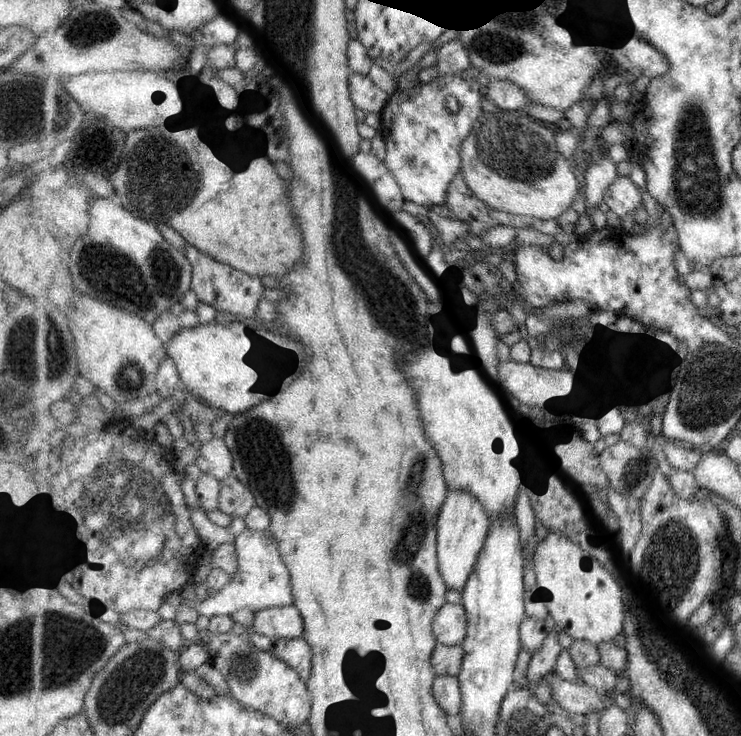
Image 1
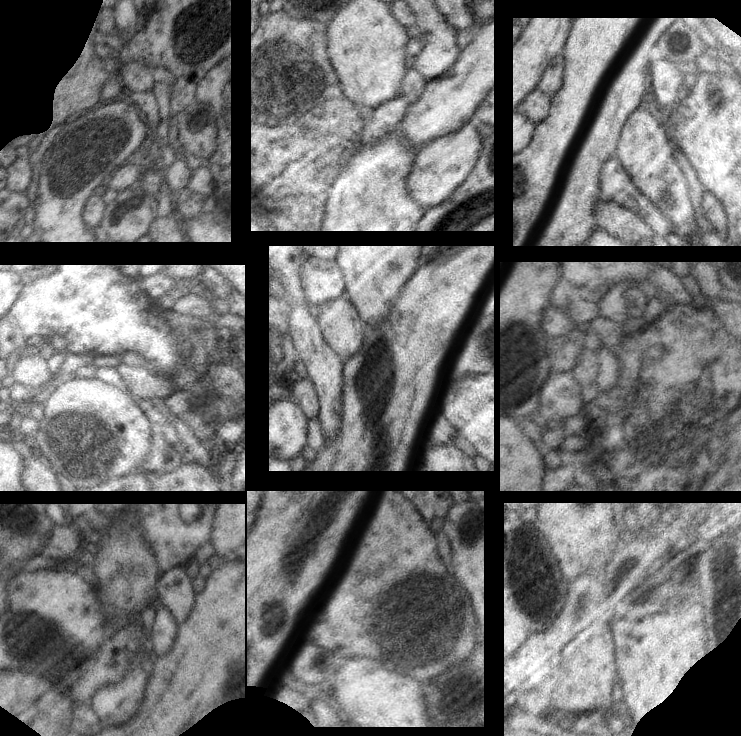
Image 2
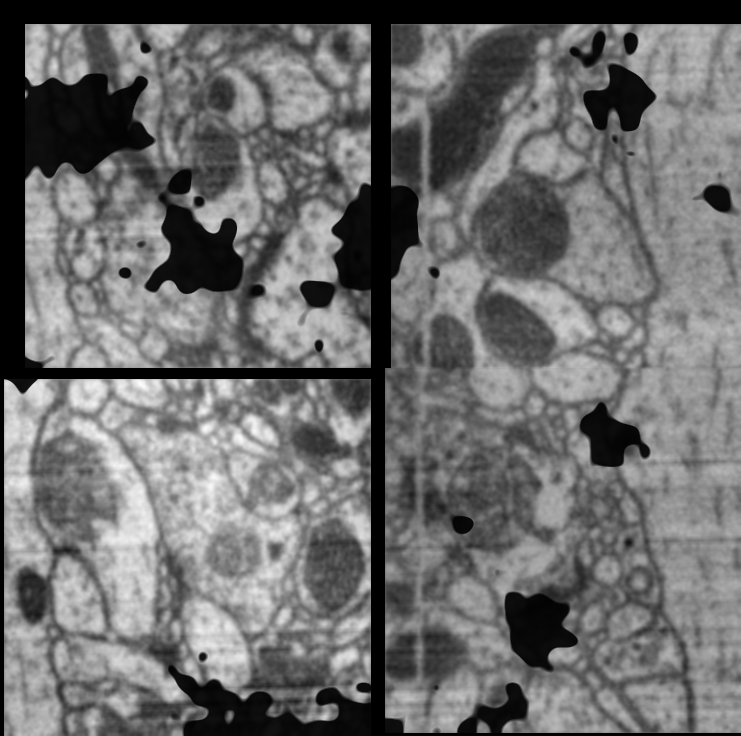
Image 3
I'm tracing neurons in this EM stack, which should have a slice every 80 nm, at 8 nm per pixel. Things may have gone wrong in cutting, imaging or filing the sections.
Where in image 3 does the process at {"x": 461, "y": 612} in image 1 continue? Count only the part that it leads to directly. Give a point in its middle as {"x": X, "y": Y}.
{"x": 80, "y": 660}

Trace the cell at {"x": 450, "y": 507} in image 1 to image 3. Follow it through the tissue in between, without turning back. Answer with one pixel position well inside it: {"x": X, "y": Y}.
{"x": 79, "y": 607}

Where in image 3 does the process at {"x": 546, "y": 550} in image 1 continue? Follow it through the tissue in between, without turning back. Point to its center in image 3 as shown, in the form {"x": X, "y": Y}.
{"x": 214, "y": 635}

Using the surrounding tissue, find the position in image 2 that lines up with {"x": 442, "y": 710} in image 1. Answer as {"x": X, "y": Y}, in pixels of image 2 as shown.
{"x": 566, "y": 67}

